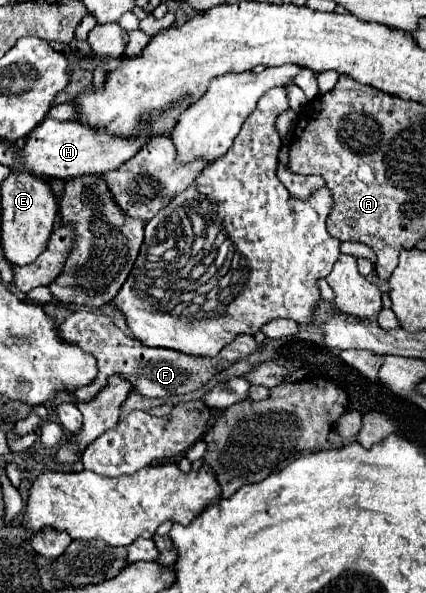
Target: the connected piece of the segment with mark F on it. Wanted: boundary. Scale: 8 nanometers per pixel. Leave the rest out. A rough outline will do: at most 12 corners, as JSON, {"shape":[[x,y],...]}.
{"shape":[[72,312],[60,338],[98,362],[90,402],[114,374],[146,398],[182,396],[260,350],[238,336],[220,358],[150,348],[106,314]]}

